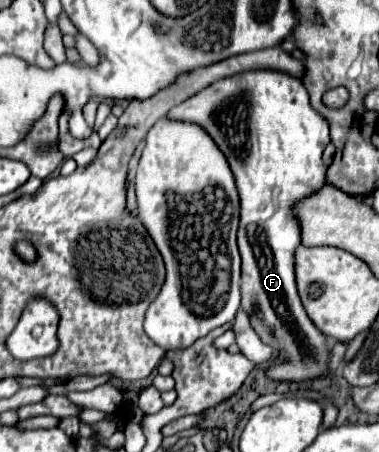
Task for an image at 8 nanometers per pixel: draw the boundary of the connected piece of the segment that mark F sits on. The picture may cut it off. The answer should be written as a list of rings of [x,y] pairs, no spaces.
[[[252,69],[220,79],[184,103],[176,105],[168,117],[192,121],[208,129],[210,137],[228,157],[236,177],[240,191],[238,247],[242,255],[242,309],[250,315],[252,329],[260,335],[260,339],[272,347],[282,349],[284,355],[278,359],[278,365],[268,371],[268,375],[278,381],[304,381],[326,375],[330,357],[328,341],[304,313],[294,283],[294,251],[300,245],[300,227],[292,215],[292,205],[326,185],[326,165],[322,163],[322,151],[330,143],[328,121],[324,121],[324,117],[312,109],[308,91],[298,77],[274,69]]]

